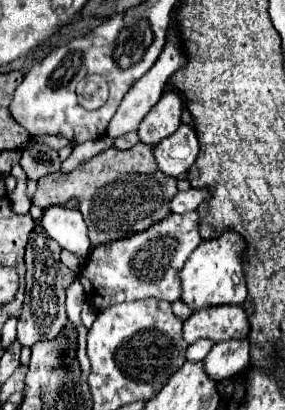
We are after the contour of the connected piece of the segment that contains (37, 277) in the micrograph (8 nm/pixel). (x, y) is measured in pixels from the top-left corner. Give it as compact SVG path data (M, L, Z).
M38 223L26 245L26 299L22 307L22 315L18 317L18 341L22 345L32 347L36 341L42 339L52 339L60 333L60 329L68 323L66 317L66 287L76 279L76 273L70 271L62 261L60 261L60 251L62 247L48 237L44 227Z

